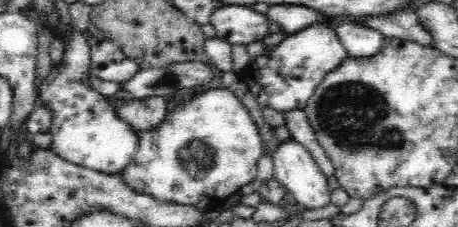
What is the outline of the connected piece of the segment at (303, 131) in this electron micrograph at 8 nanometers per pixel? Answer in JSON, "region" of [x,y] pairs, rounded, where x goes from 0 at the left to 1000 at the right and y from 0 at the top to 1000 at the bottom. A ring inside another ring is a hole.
{"region":[[[644,480],[616,498],[618,524],[622,524],[620,551],[629,564],[635,608],[657,630],[679,674],[697,731],[697,749],[714,789],[729,775],[731,736],[718,705],[714,674],[705,665],[705,648],[692,630],[683,568],[666,515],[666,489]]]}

